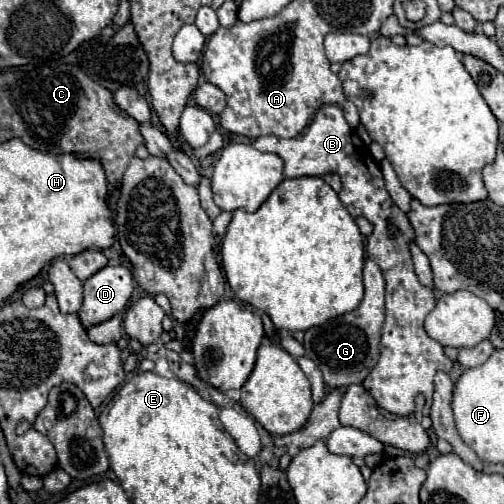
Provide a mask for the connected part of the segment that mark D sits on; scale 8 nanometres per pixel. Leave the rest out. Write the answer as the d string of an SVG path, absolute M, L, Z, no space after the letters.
M107 265L83 285L85 299L77 313L83 327L101 323L121 313L133 293L133 275L123 265Z

